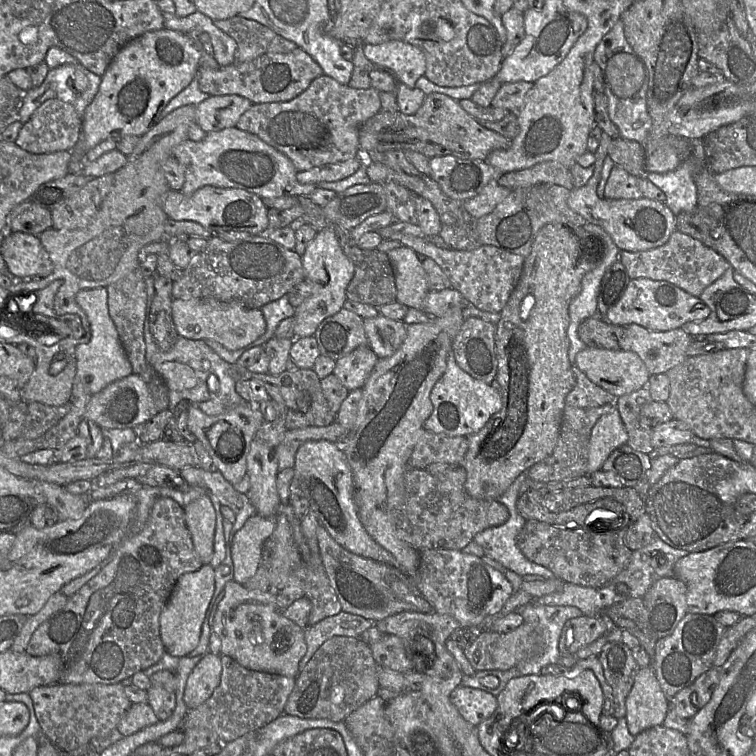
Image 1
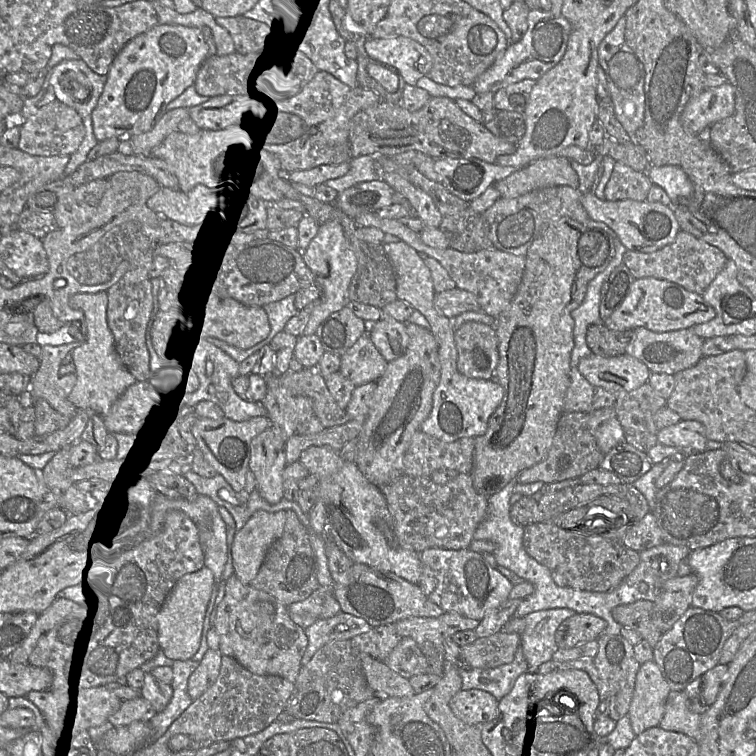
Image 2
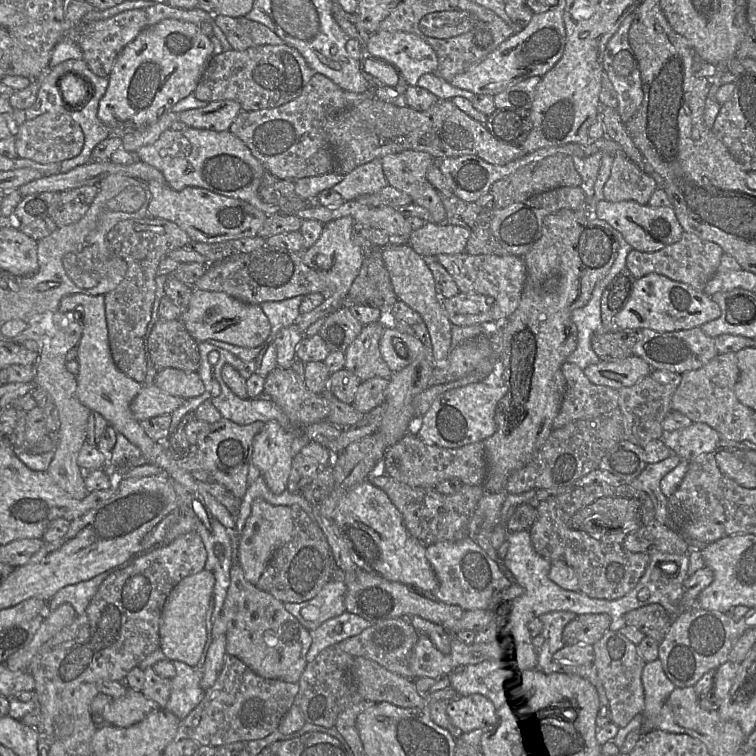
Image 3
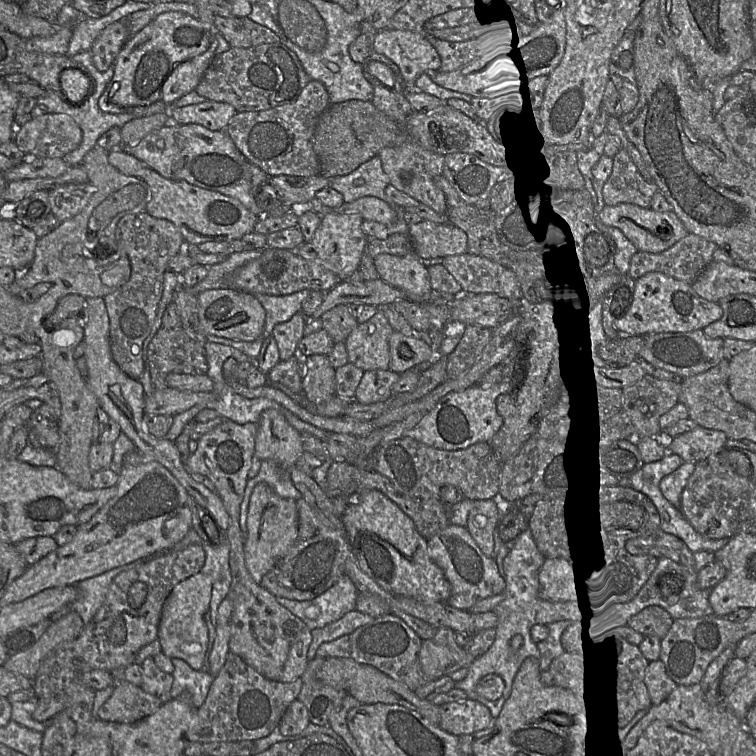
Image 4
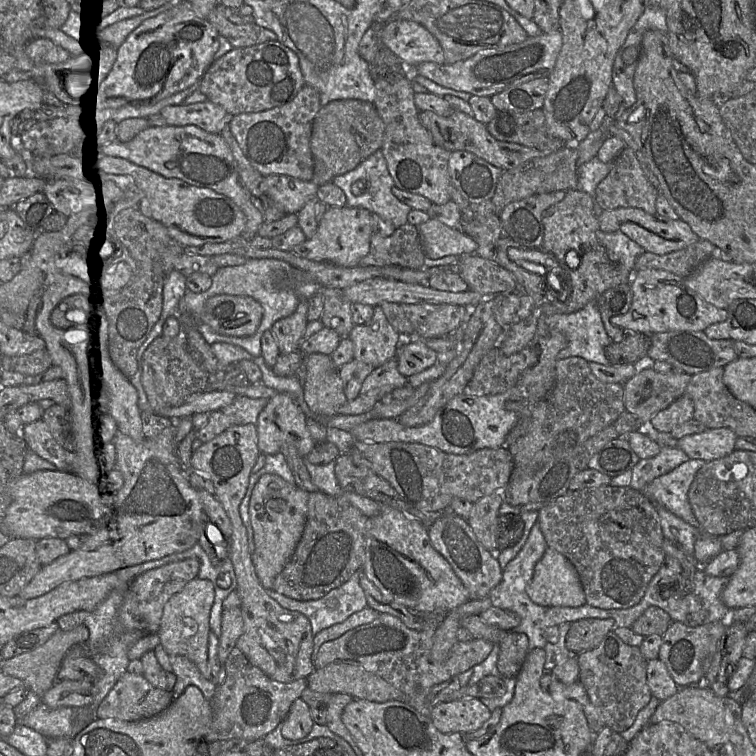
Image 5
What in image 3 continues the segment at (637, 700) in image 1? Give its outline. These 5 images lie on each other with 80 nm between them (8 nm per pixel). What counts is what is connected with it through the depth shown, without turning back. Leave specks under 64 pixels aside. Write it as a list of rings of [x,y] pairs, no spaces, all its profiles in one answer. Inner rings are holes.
[[[659,659],[647,662],[642,671],[645,707],[642,713],[644,733],[654,730],[654,719],[676,686],[666,676]]]

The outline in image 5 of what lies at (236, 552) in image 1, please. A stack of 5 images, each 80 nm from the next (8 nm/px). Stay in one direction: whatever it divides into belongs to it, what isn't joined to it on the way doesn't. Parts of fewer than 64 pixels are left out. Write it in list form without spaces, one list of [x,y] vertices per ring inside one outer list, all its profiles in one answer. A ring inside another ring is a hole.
[[[264,474],[250,498],[249,514],[253,529],[252,561],[265,589],[272,589],[276,576],[284,569],[300,541],[308,511],[309,492],[275,474]]]

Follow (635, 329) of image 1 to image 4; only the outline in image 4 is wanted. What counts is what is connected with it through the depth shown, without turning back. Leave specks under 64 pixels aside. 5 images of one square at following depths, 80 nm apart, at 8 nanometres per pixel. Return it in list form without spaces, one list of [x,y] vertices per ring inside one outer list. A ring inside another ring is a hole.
[[[703,330],[689,332],[655,333],[646,336],[646,342],[639,353],[639,359],[649,368],[661,368],[683,378],[709,370],[722,359],[728,358],[723,338],[709,338]]]

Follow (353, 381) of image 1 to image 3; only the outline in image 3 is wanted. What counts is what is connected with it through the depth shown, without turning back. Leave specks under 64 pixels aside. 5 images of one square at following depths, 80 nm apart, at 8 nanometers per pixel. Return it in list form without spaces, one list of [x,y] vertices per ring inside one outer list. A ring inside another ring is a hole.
[[[385,321],[364,326],[344,353],[344,368],[356,375],[362,382],[374,377],[389,379],[393,373],[379,350],[385,327]]]

